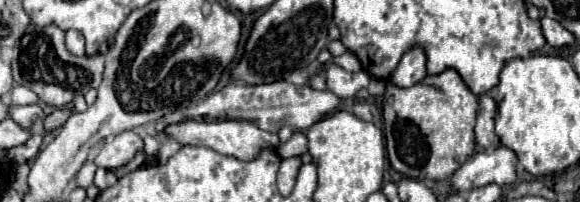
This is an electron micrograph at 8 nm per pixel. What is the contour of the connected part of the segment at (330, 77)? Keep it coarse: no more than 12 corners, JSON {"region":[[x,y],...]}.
{"region":[[327,63],[327,89],[339,99],[355,97],[371,77]]}

